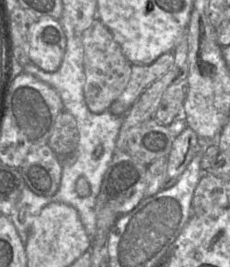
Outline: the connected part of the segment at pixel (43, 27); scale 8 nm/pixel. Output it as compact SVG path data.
M41 17L29 33L31 63L46 72L55 72L61 65L66 49L66 36L57 19Z

